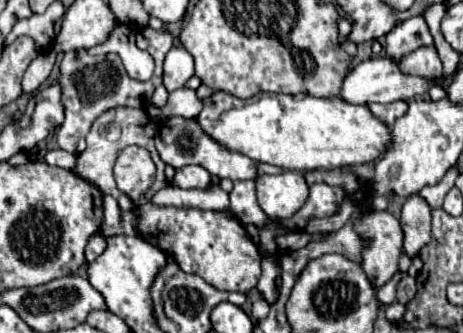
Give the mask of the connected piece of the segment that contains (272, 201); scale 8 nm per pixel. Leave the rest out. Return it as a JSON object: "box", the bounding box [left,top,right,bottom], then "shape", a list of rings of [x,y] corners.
{"box":[257,172,309,222],"shape":[[[285,172],[275,176],[257,176],[257,200],[269,220],[281,222],[291,218],[307,200],[309,186],[301,172]]]}

